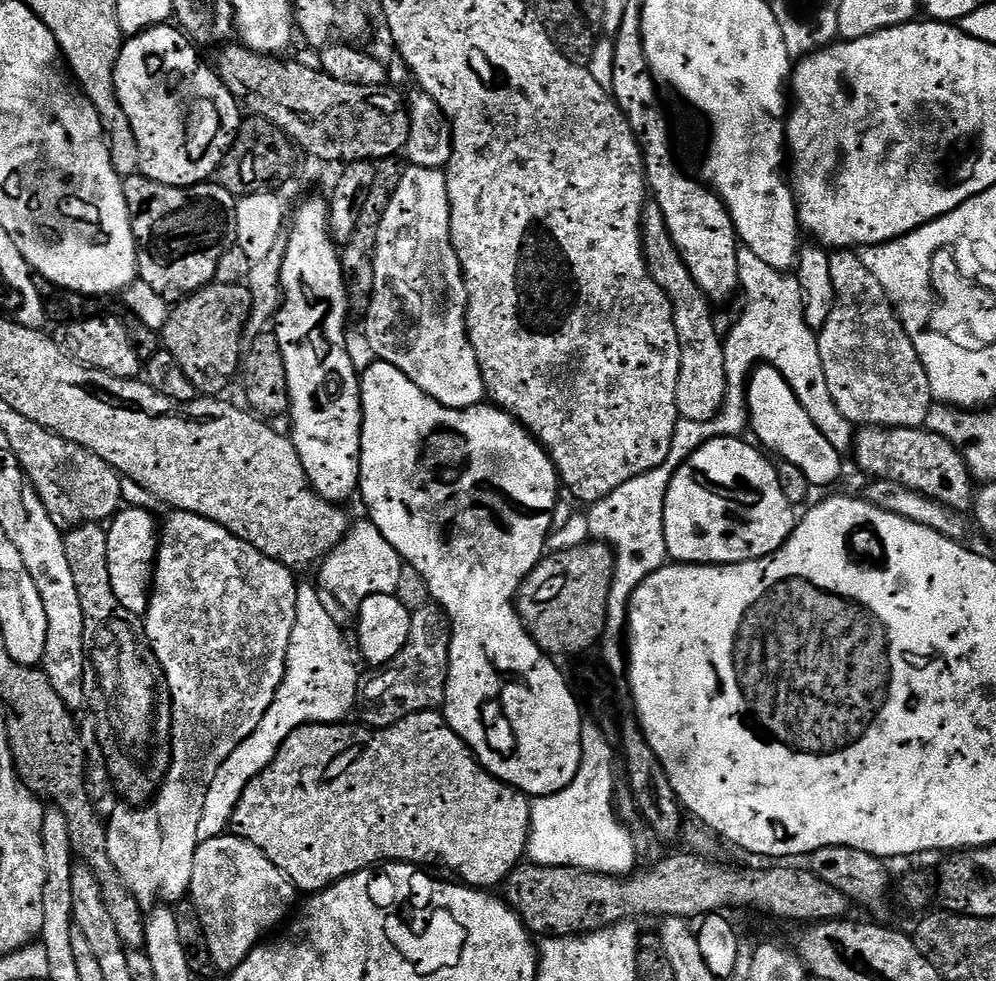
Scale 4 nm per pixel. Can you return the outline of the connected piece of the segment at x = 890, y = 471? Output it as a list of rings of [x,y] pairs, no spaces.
[[[861,427],[854,436],[854,457],[860,468],[872,478],[897,480],[912,492],[920,492],[943,504],[945,508],[964,514],[972,507],[974,481],[962,454],[946,438],[924,428]]]

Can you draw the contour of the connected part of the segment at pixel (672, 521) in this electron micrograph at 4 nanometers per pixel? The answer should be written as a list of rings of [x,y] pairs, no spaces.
[[[719,436],[710,442],[703,444],[680,469],[674,474],[674,478],[668,487],[666,502],[664,503],[664,529],[666,530],[666,546],[669,557],[673,561],[682,564],[741,564],[751,560],[761,560],[767,556],[774,555],[778,549],[783,548],[785,542],[792,536],[793,530],[798,523],[798,516],[795,507],[788,503],[786,496],[782,493],[782,486],[779,485],[776,464],[768,461],[758,449],[752,444],[747,444],[747,439],[738,436]]]

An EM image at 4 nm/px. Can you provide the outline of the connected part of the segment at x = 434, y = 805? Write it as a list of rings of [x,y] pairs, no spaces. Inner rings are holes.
[[[439,711],[419,712],[418,714],[410,714],[406,718],[402,718],[402,722],[390,725],[389,728],[371,729],[367,726],[357,726],[355,723],[341,722],[339,724],[307,724],[298,730],[294,730],[290,734],[290,738],[286,738],[286,742],[282,742],[282,746],[278,750],[278,754],[270,762],[270,766],[266,770],[262,770],[262,774],[258,774],[258,778],[254,778],[250,782],[250,786],[246,786],[246,790],[242,790],[242,798],[238,798],[238,806],[232,815],[232,823],[230,832],[233,836],[240,836],[246,842],[250,842],[254,846],[258,846],[258,850],[262,850],[262,854],[266,854],[266,858],[270,858],[270,862],[274,862],[274,866],[278,866],[278,870],[282,870],[288,875],[288,879],[296,885],[297,889],[304,894],[315,894],[324,891],[332,884],[337,884],[339,880],[345,880],[348,876],[352,876],[355,872],[367,872],[375,869],[377,866],[383,865],[385,862],[399,862],[401,864],[415,864],[417,866],[429,866],[428,864],[441,864],[444,868],[449,868],[452,872],[457,872],[459,879],[463,881],[469,888],[479,888],[481,890],[492,890],[495,886],[503,885],[504,881],[517,866],[525,859],[528,851],[528,832],[532,829],[532,805],[529,797],[519,792],[517,788],[511,788],[509,784],[504,784],[500,780],[495,780],[485,768],[482,768],[476,760],[476,755],[468,748],[466,741],[458,734],[454,734],[454,730],[448,725],[447,720]]]

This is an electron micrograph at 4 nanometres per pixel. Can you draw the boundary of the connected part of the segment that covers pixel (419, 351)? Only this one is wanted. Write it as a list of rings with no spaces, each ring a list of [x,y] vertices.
[[[405,167],[402,182],[398,182],[398,190],[394,190],[394,198],[390,198],[390,206],[386,206],[386,214],[382,218],[382,226],[378,230],[378,246],[374,258],[374,291],[368,302],[364,316],[364,336],[368,339],[368,348],[375,359],[390,362],[414,386],[418,386],[430,398],[434,398],[442,406],[447,408],[475,408],[477,404],[485,399],[484,379],[482,370],[478,366],[478,358],[474,354],[474,346],[468,337],[468,291],[464,281],[464,271],[458,262],[458,254],[452,245],[450,234],[450,202],[448,201],[448,181],[443,171],[435,168],[413,168]]]

